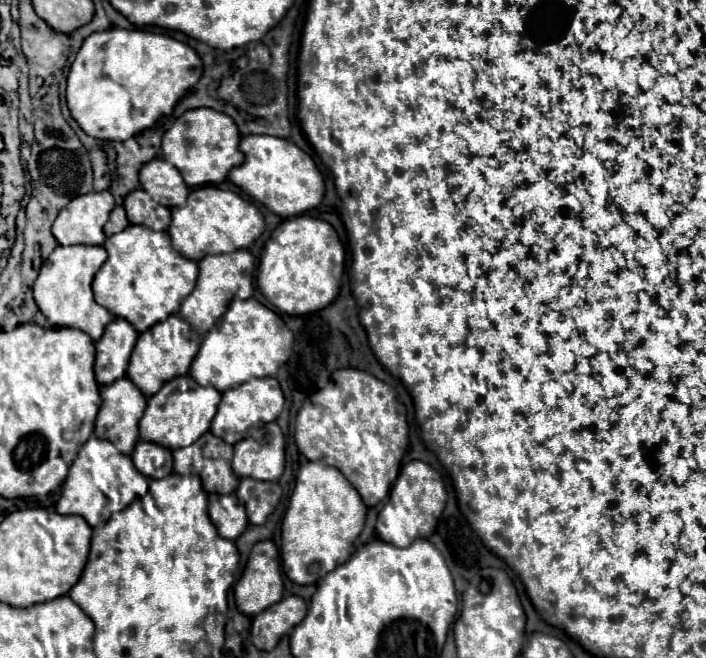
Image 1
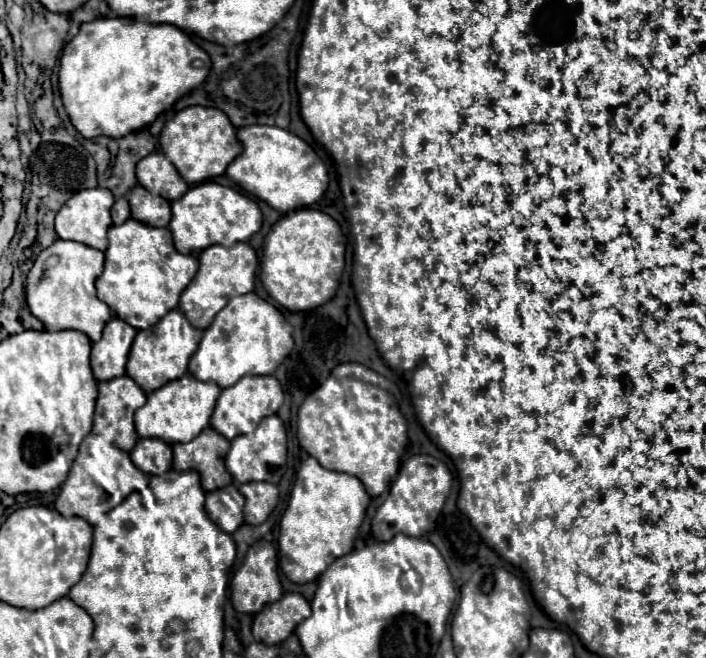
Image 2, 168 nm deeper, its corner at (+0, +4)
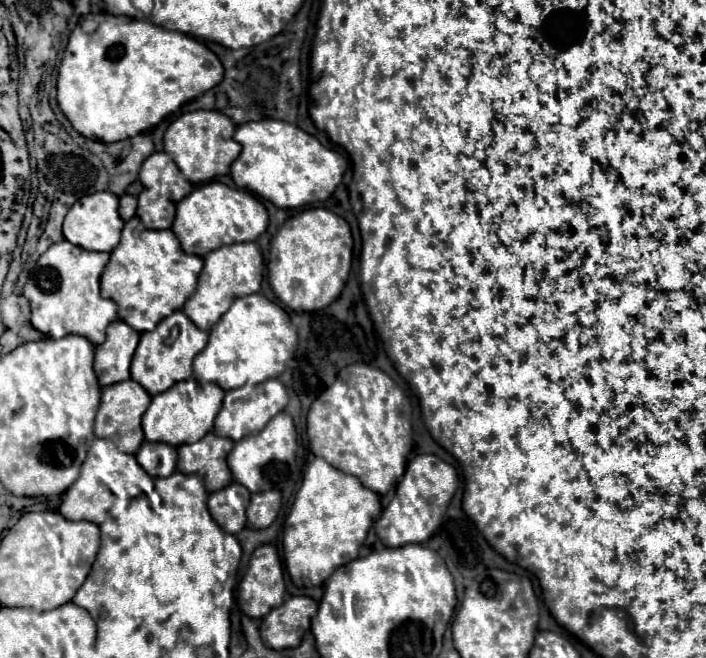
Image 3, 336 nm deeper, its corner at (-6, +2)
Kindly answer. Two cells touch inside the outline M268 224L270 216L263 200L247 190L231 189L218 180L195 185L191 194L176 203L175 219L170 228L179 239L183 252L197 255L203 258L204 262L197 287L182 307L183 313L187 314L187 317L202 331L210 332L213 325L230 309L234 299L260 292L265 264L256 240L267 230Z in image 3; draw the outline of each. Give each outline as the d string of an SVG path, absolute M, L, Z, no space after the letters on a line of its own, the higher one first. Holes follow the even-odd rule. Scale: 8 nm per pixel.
M218 180L195 185L187 197L176 203L173 233L179 239L183 252L204 258L218 247L234 243L256 242L270 224L270 216L263 200L242 190L223 185Z
M256 242L234 243L218 247L205 255L203 262L203 270L199 274L197 287L182 307L182 311L199 329L210 332L213 325L230 309L234 299L260 292L265 264Z

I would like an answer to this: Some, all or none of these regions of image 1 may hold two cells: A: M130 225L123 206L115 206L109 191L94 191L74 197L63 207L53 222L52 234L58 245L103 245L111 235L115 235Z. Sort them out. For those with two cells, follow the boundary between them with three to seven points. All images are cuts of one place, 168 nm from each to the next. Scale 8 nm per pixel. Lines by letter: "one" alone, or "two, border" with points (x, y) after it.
A: two, border (114, 205), (102, 228), (106, 237)

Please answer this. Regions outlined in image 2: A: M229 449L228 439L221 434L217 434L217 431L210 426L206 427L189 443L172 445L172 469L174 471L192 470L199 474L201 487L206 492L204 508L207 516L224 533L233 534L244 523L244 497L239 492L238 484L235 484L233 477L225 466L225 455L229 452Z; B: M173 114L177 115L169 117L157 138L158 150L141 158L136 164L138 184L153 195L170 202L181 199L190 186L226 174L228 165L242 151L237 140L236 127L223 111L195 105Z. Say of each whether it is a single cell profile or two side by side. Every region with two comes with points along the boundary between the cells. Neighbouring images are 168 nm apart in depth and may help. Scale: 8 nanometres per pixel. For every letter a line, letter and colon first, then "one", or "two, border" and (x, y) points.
A: two, border (234, 482), (220, 488), (206, 492)
B: two, border (158, 150), (163, 153), (189, 186)

